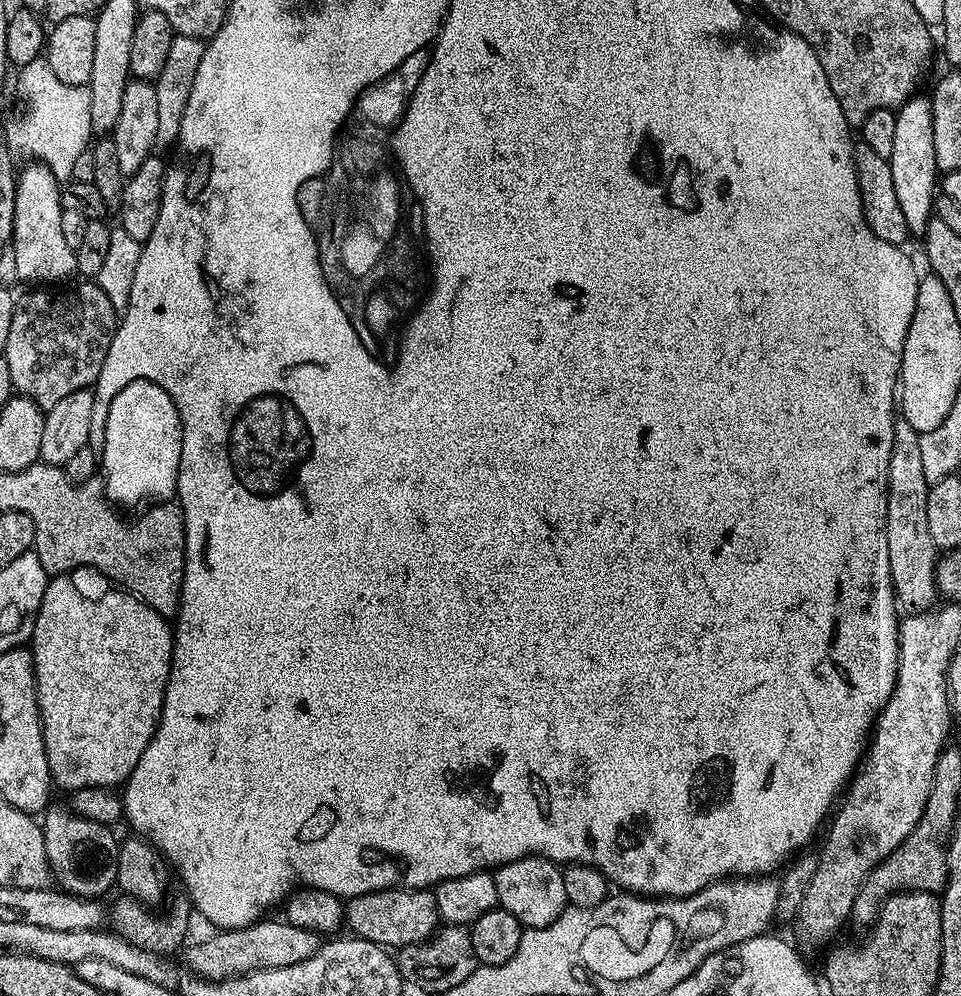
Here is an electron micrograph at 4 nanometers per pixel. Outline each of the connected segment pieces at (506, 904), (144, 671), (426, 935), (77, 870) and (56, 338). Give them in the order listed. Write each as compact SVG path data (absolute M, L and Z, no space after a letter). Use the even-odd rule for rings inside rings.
M523 856L521 860L515 860L509 864L502 864L495 869L496 885L498 886L498 905L505 908L525 929L541 928L550 926L550 922L557 920L569 907L566 898L566 888L562 883L562 868L555 860L550 860L546 856Z
M75 568L73 572L53 575L46 586L38 618L34 622L30 651L32 671L36 674L36 701L40 707L40 724L44 728L44 749L46 762L57 789L68 788L74 793L79 788L116 788L127 781L128 776L138 766L138 758L146 750L150 738L156 733L160 711L164 705L164 690L168 685L168 672L172 669L172 638L174 632L169 621L158 615L155 610L138 596L125 593L124 589L113 584L111 578L102 575L97 568Z
M383 888L351 897L343 905L343 923L353 937L369 940L381 948L399 950L428 940L441 923L436 897L427 888Z
M63 807L54 808L43 813L42 827L46 842L46 858L55 883L70 896L100 898L105 895L103 892L113 891L118 874L120 848L118 837L112 833L115 831L109 825L77 816L71 810L65 810Z
M80 282L84 284L76 284L73 288L64 288L68 286L40 286L37 292L24 292L21 296L15 297L12 305L12 317L10 318L10 334L6 334L6 346L2 349L2 358L6 362L6 366L10 366L10 378L12 379L12 387L21 396L27 396L29 400L34 401L42 410L47 410L62 398L66 398L66 394L74 394L83 388L92 388L96 384L96 379L100 375L102 366L108 362L108 351L110 350L110 342L112 336L116 333L118 323L118 309L110 302L110 298L106 298L106 294L100 289L99 284L95 282Z

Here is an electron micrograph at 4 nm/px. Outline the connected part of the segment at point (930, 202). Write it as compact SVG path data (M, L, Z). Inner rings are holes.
M917 94L900 105L894 122L894 150L886 157L890 175L894 180L894 195L909 233L923 237L934 218L934 205L938 197L938 169L934 162L934 122L932 101L927 95Z

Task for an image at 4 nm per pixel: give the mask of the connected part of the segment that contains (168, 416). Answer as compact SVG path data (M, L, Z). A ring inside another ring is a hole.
M146 379L128 383L113 396L104 422L104 450L100 452L105 495L117 505L138 504L148 498L171 499L181 456L180 416L173 400Z

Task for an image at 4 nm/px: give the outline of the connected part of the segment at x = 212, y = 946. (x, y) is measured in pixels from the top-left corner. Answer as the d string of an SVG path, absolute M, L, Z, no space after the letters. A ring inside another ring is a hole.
M261 918L245 928L213 931L209 940L204 940L189 950L187 967L205 980L225 980L228 976L240 976L244 972L263 968L292 966L294 962L305 960L320 949L321 937L312 930L290 925L284 918L268 919L272 918Z

